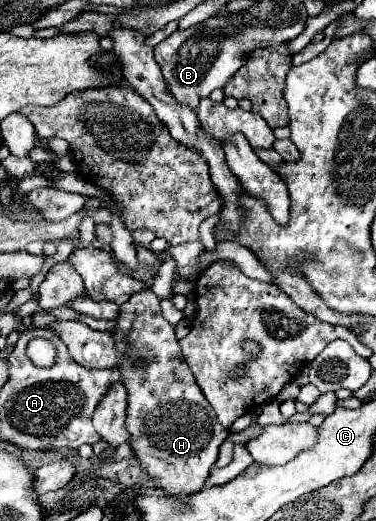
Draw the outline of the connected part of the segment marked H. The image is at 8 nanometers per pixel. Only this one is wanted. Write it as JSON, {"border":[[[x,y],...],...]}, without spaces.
{"border":[[[145,289],[141,293],[135,293],[125,305],[121,305],[121,317],[117,319],[117,347],[121,349],[123,361],[119,365],[123,375],[123,385],[129,393],[129,407],[127,407],[127,431],[131,433],[131,445],[135,449],[135,455],[139,457],[145,471],[155,479],[159,487],[163,487],[171,495],[189,495],[203,487],[205,479],[209,477],[209,471],[213,463],[217,461],[219,447],[229,435],[229,431],[215,419],[213,407],[203,397],[201,389],[197,387],[193,373],[189,371],[187,363],[181,357],[181,349],[175,337],[175,329],[171,323],[167,323],[161,315],[159,297]]]}

